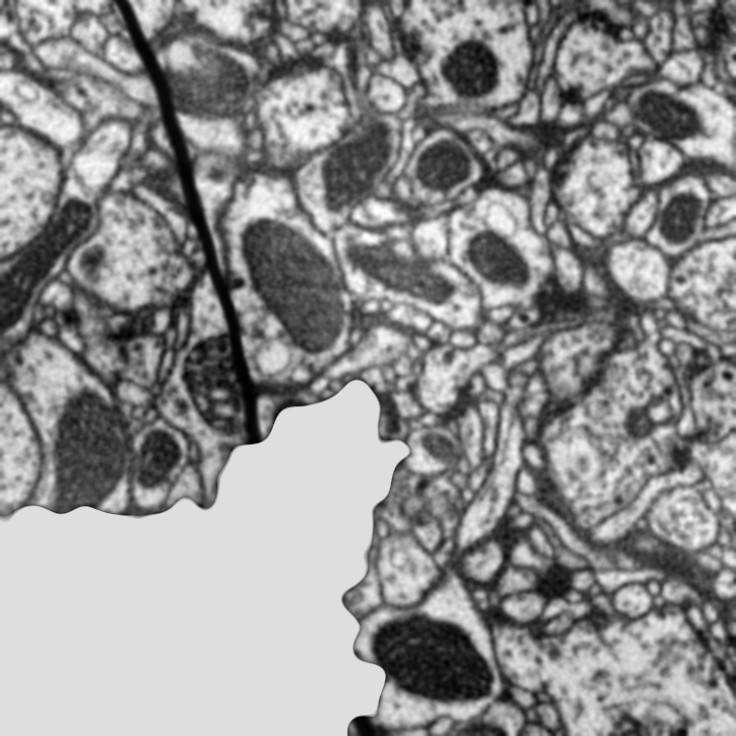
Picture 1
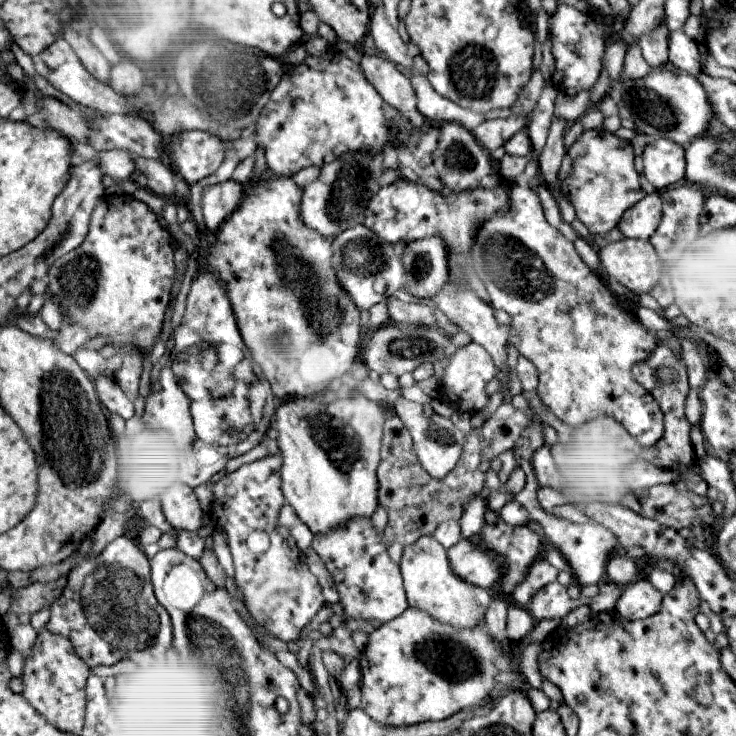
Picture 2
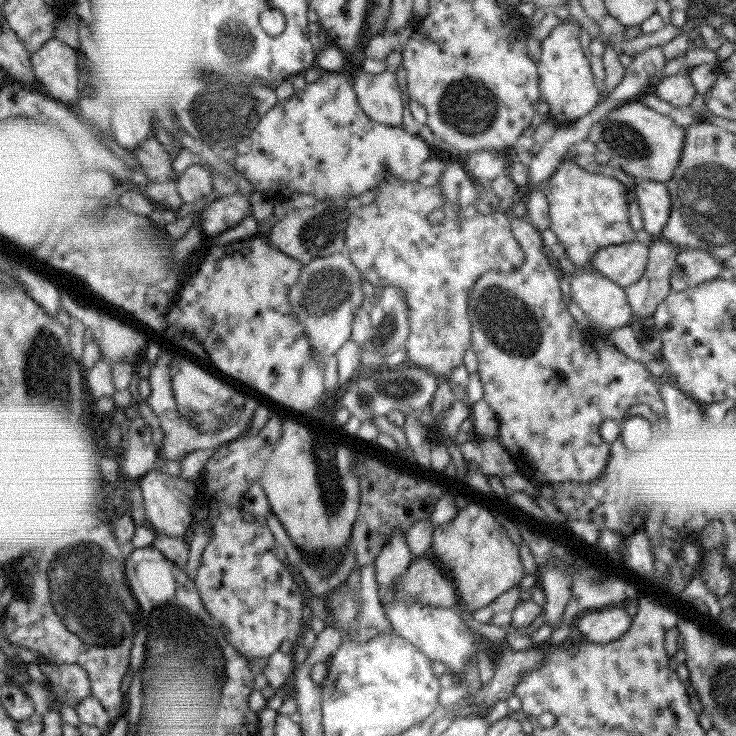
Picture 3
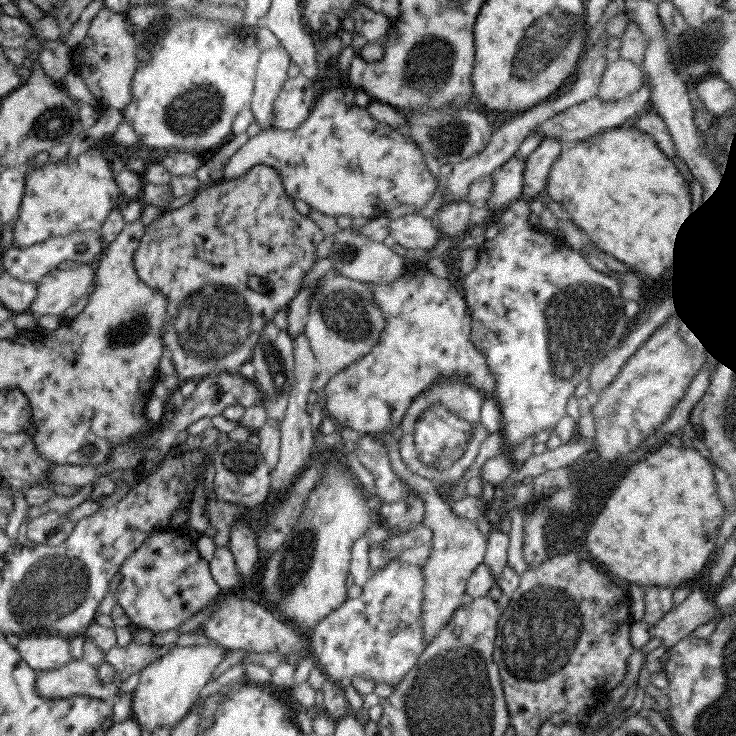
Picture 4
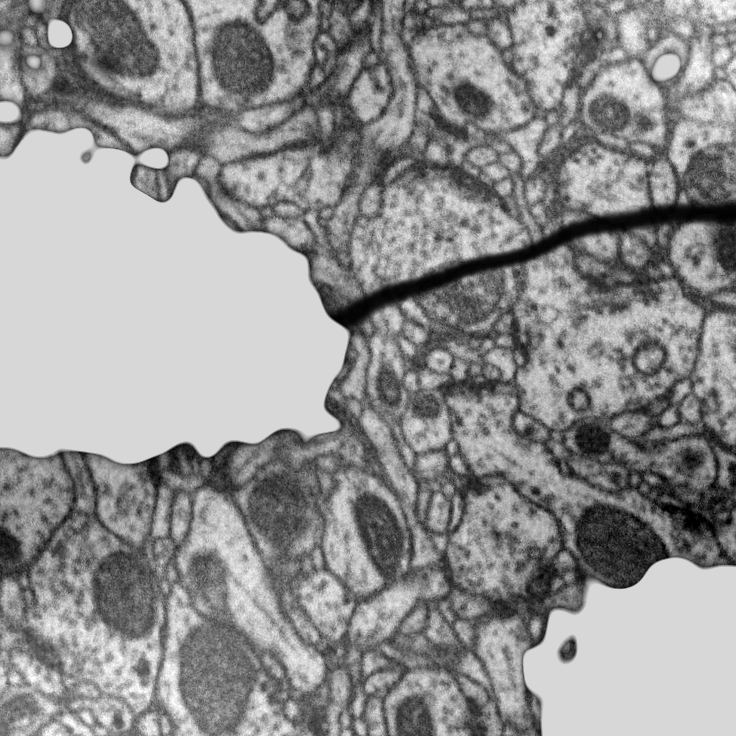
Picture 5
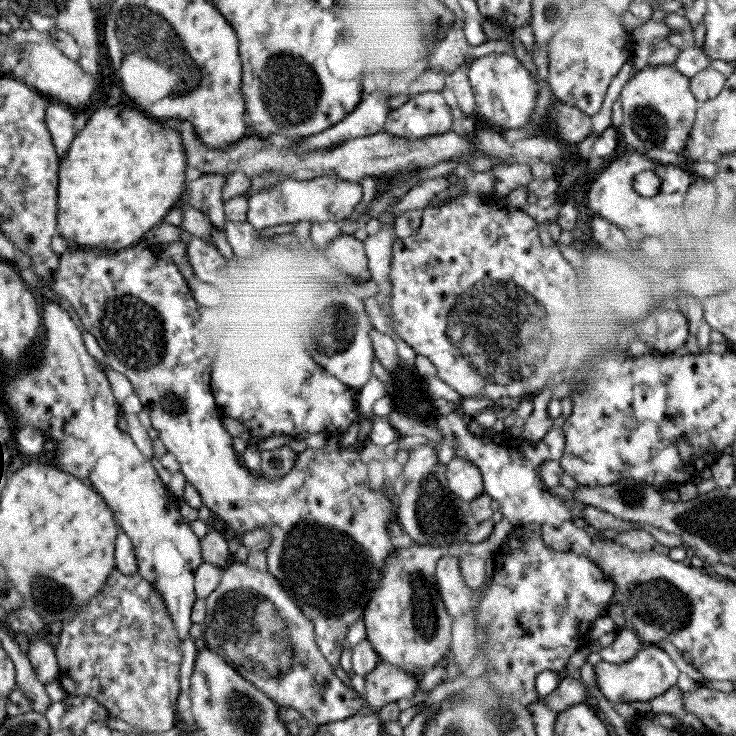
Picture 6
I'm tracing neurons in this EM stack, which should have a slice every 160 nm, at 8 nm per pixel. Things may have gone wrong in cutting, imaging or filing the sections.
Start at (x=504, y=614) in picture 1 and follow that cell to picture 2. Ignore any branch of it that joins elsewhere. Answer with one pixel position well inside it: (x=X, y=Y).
(x=552, y=602)

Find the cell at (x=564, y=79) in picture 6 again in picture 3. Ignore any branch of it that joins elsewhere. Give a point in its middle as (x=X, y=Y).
(x=565, y=84)

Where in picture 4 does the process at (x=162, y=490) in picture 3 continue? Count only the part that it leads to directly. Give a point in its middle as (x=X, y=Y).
(x=458, y=547)

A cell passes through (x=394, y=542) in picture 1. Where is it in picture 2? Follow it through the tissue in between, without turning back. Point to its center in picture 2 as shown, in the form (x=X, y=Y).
(x=429, y=585)

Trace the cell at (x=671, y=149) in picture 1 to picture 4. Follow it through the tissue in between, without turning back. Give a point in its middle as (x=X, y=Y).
(x=10, y=186)

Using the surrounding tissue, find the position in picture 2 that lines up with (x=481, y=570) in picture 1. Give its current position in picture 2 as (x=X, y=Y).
(x=496, y=565)

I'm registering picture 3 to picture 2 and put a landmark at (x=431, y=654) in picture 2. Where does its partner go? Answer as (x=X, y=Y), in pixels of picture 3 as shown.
(x=390, y=664)

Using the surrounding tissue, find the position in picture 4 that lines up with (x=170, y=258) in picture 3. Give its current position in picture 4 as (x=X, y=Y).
(x=476, y=271)

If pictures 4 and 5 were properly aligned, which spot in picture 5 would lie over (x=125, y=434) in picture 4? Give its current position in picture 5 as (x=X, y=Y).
(x=539, y=385)

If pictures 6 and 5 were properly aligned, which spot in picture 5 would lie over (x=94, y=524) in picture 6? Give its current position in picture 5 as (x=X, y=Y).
(x=54, y=472)

